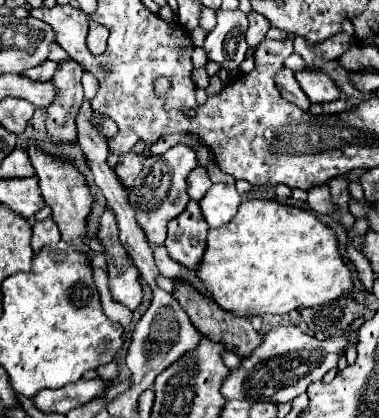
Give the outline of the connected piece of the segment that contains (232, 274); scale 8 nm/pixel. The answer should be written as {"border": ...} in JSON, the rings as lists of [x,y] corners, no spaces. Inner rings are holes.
{"border":[[[246,200],[226,226],[212,228],[208,232],[208,246],[196,274],[208,290],[212,290],[214,302],[236,316],[286,314],[296,308],[338,300],[354,288],[352,272],[338,250],[336,232],[322,224],[314,212],[280,204],[276,200]]]}

